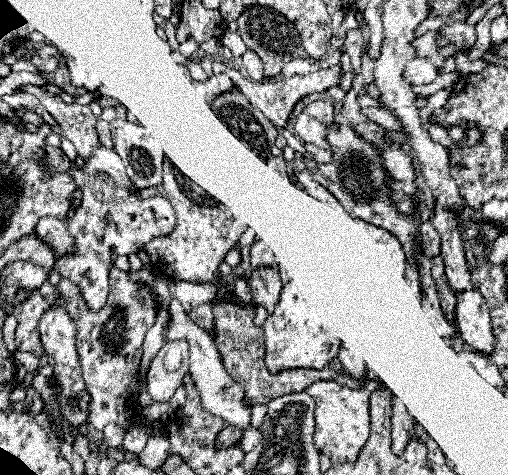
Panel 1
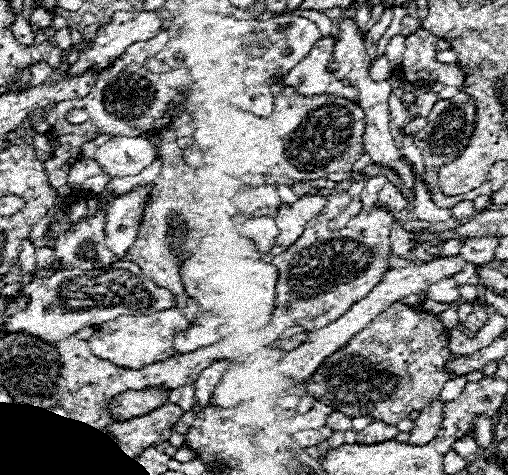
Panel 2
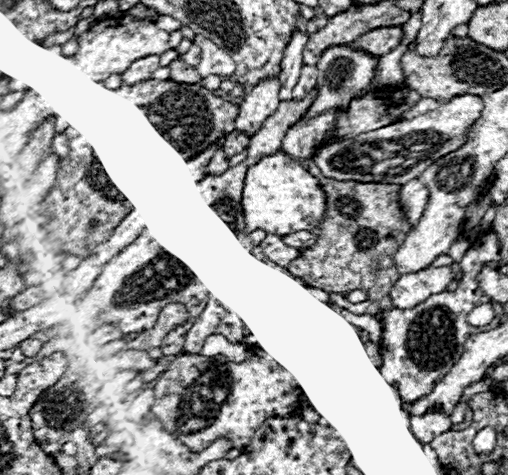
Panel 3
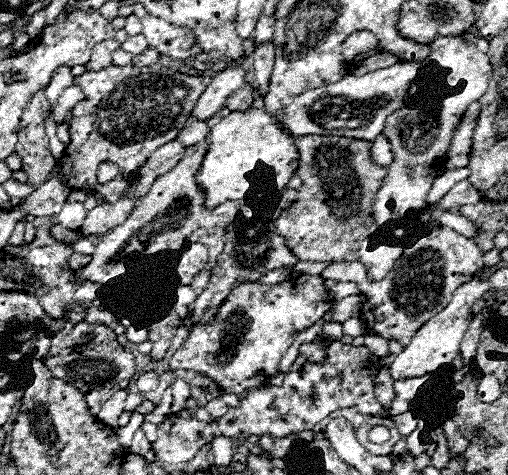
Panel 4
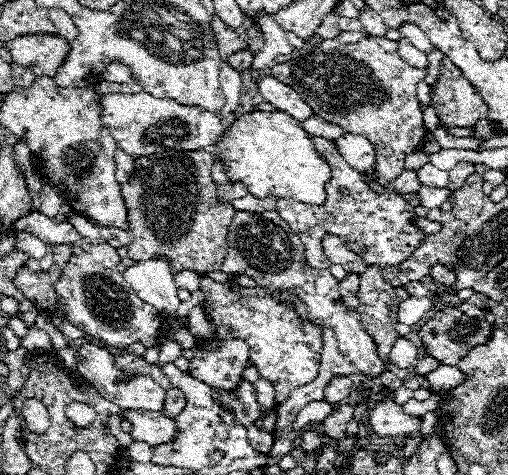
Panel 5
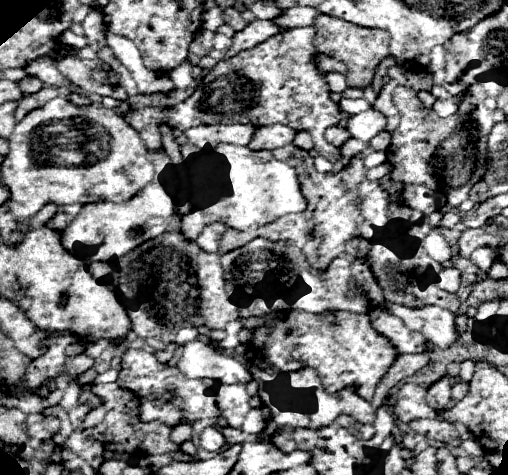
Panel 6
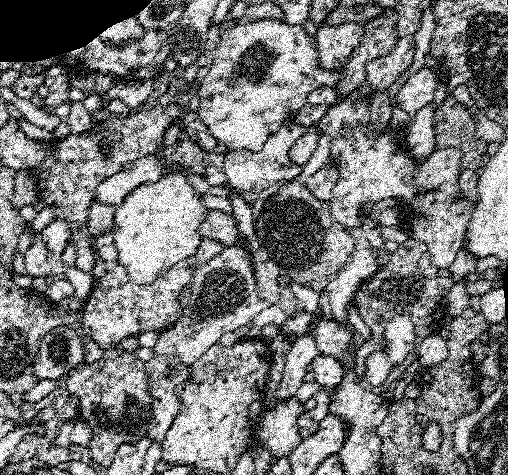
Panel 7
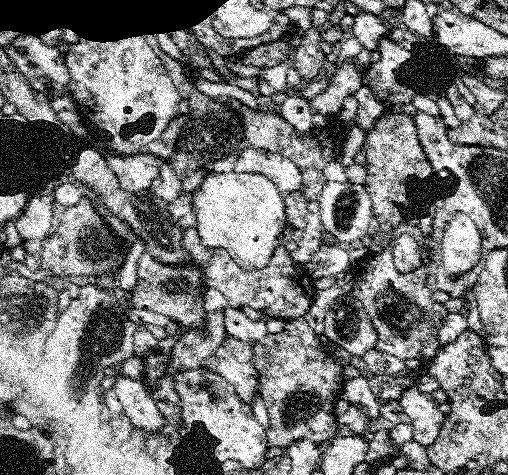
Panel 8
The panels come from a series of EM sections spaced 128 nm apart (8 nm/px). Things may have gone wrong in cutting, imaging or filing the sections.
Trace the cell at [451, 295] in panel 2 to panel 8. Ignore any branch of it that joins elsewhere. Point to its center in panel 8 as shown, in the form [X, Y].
[345, 210]

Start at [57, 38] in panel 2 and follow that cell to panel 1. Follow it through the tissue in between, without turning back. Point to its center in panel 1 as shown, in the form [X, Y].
[29, 359]

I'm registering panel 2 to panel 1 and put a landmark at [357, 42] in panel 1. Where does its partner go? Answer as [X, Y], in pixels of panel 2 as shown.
[464, 221]

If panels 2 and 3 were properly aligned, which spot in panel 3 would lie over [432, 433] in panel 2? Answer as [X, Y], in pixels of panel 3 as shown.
[39, 124]

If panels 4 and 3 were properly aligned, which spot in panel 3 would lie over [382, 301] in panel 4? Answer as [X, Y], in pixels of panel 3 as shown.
[397, 344]

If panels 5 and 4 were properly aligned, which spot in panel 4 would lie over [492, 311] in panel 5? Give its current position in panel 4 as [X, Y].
[44, 356]

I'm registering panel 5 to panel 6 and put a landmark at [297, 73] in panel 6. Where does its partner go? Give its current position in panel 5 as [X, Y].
[394, 94]

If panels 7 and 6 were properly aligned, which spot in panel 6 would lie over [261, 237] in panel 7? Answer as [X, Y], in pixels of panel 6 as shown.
[187, 267]

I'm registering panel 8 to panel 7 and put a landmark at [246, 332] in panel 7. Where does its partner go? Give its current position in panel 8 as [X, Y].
[163, 329]

